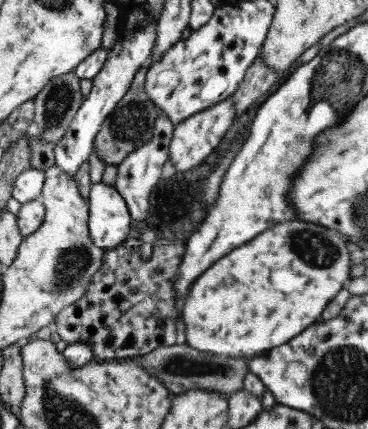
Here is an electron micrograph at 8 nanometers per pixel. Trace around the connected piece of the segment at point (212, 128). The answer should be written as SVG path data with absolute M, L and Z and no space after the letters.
M229 96L177 123L171 132L172 138L168 145L168 159L176 171L187 171L202 163L203 159L219 145L221 137L233 123L234 115L236 115L236 109L231 96Z

